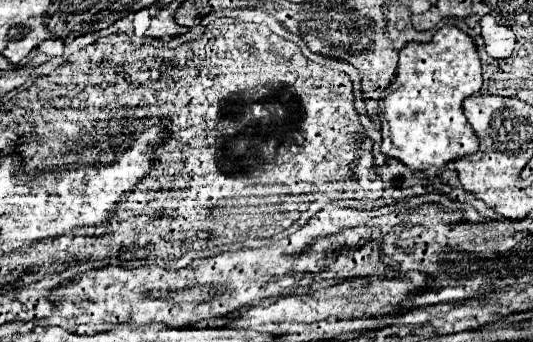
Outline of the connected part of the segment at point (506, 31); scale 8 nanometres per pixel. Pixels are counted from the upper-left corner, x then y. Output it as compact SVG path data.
M484 16L480 20L480 26L482 26L482 38L484 38L486 52L492 58L510 58L514 52L514 44L516 44L514 32L508 26L502 26L492 16Z

